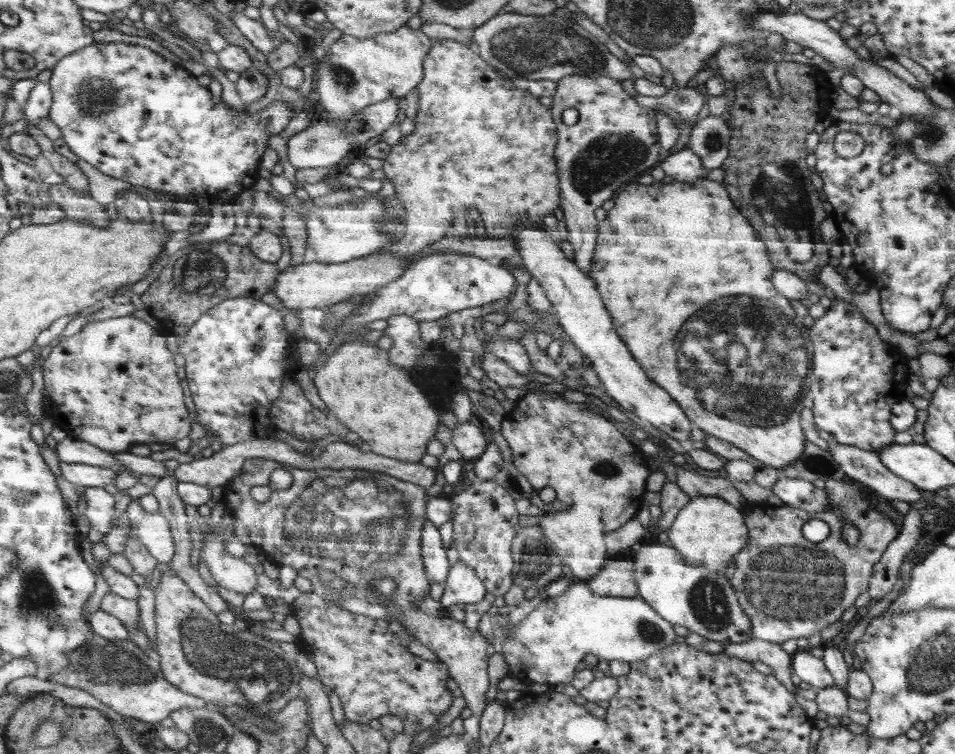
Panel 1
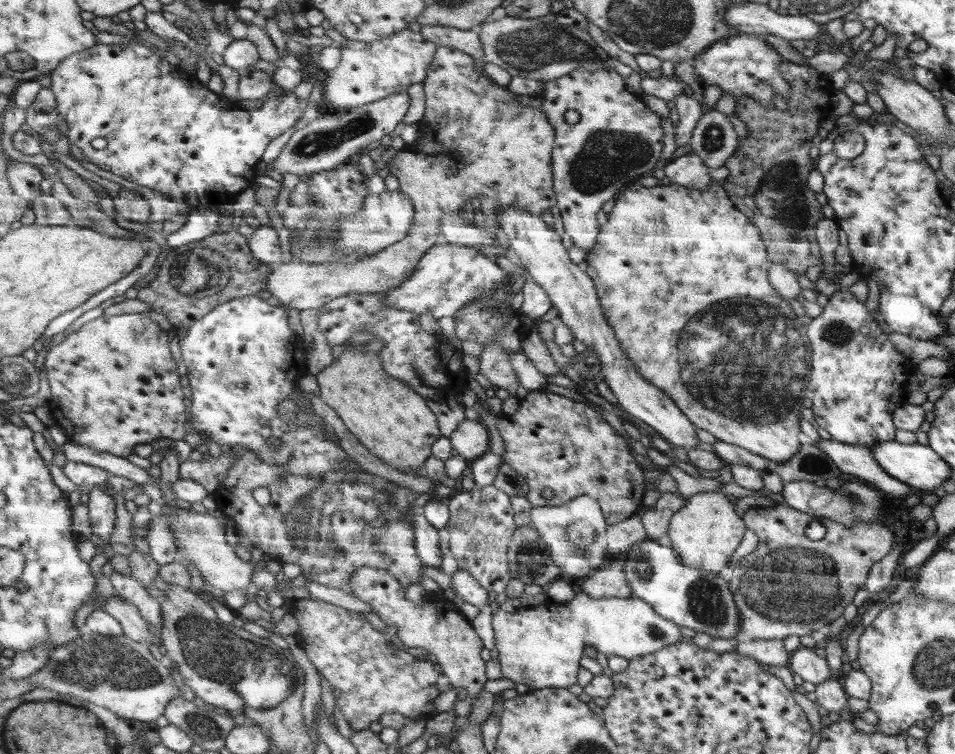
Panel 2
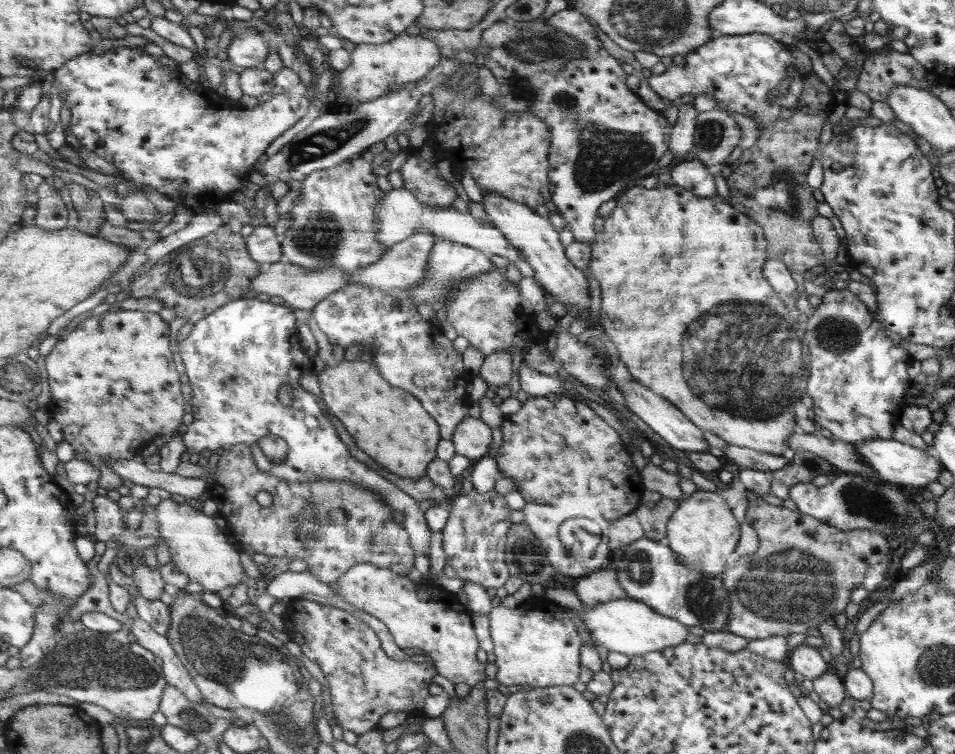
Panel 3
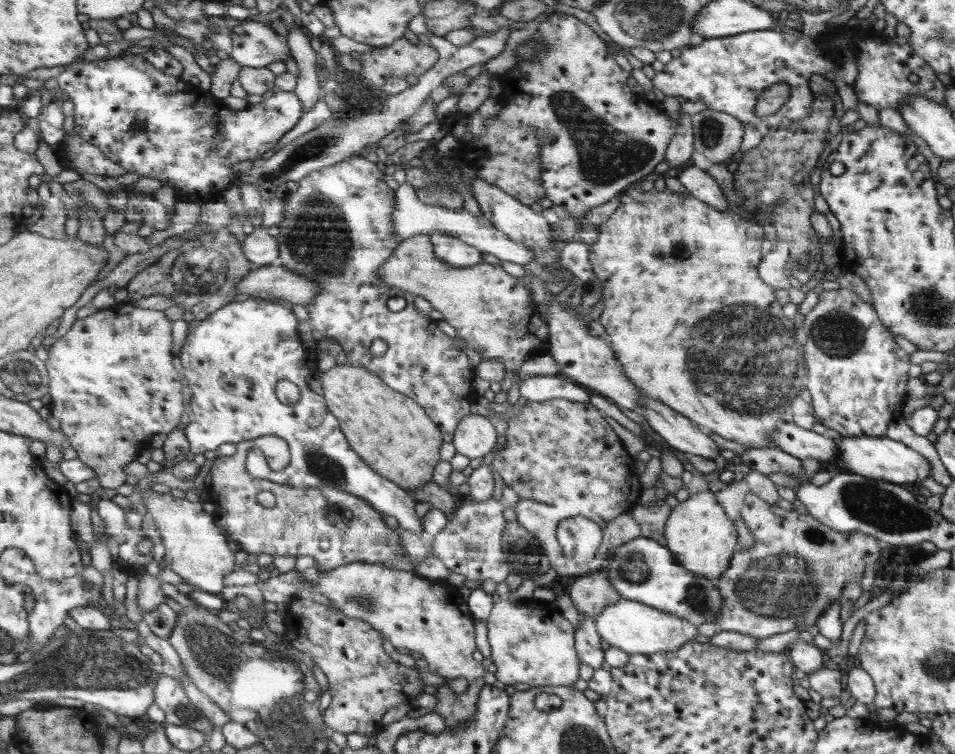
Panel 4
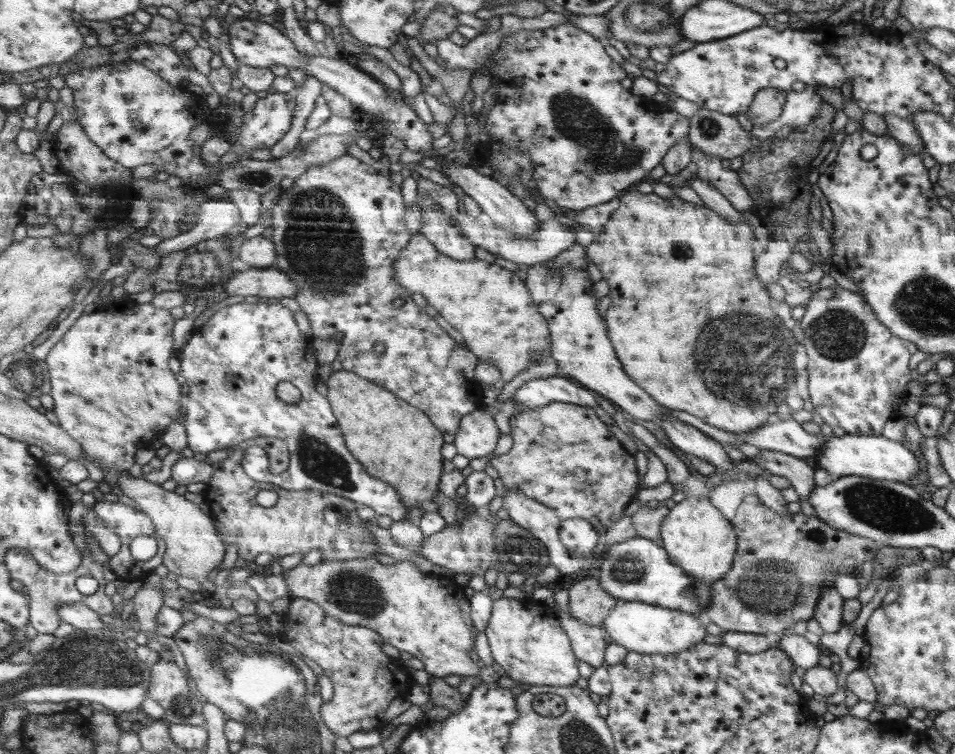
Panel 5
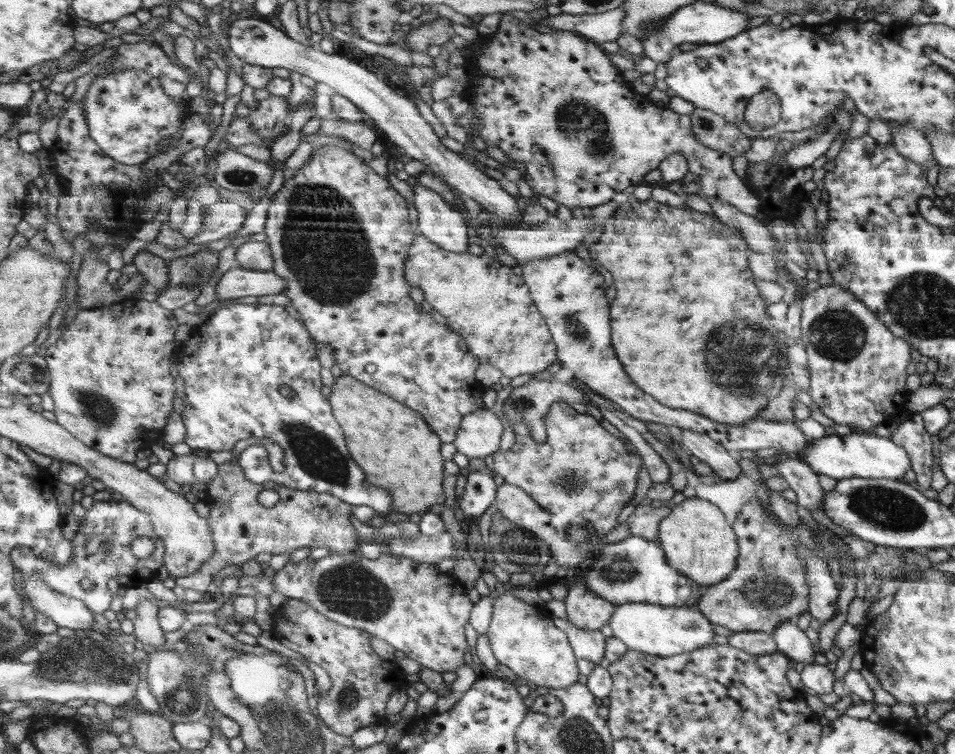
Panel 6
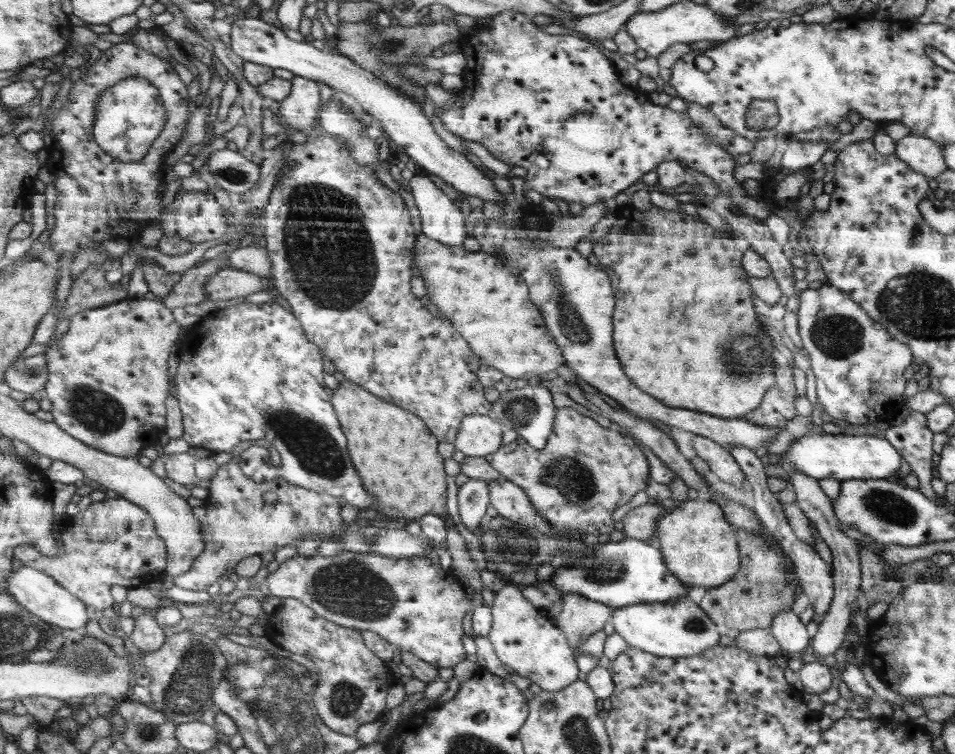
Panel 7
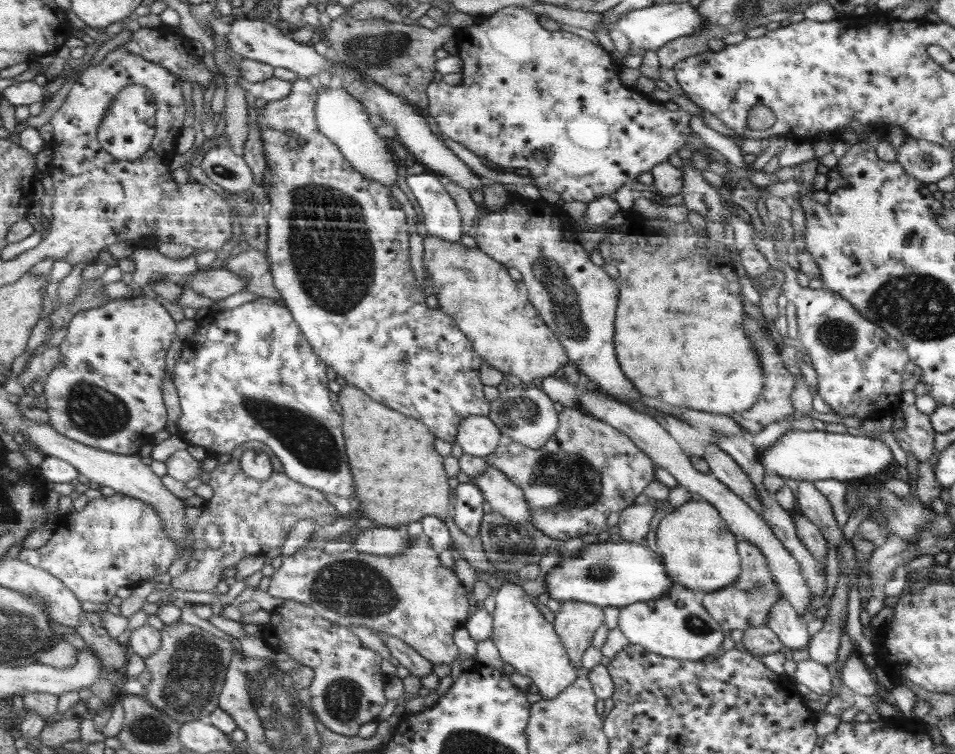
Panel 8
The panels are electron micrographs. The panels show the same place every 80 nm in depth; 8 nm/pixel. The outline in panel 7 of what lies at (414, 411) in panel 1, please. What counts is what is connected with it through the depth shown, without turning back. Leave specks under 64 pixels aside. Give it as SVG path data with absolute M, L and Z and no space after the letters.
M346 379L334 390L333 407L346 433L350 458L354 458L354 466L362 470L362 478L366 478L366 490L370 490L369 493L377 498L376 506L372 506L376 512L388 519L406 518L408 521L432 513L446 521L446 474L442 470L444 458L438 449L440 439L425 425L425 421Z

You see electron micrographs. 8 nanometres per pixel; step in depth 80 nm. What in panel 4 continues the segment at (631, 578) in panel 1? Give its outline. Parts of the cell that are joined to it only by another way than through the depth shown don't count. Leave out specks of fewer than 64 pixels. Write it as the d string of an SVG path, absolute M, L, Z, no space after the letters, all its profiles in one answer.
M604 570L576 578L568 594L579 613L593 619L598 618L606 607L622 599Z

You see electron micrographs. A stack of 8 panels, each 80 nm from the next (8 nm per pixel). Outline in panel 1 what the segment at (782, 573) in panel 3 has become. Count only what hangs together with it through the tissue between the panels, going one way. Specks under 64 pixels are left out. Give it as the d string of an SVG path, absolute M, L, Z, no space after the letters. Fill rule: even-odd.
M827 479L825 489L830 493L833 505L822 512L802 510L800 507L769 506L761 503L754 510L746 510L746 522L750 522L750 546L735 558L735 572L730 579L737 598L746 615L753 620L753 638L782 644L790 639L809 638L840 620L842 612L854 604L854 600L868 590L873 569L884 552L898 536L896 526L870 508L860 491L842 479ZM843 524L855 524L860 536L854 546L842 538Z

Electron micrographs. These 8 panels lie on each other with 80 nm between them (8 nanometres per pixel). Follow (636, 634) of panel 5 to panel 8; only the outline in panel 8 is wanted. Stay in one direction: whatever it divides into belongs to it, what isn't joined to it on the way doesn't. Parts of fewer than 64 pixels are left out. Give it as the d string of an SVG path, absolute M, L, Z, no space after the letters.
M675 582L672 589L653 601L636 602L619 608L617 628L626 636L629 644L642 646L646 651L686 661L702 661L714 654L724 634L692 589Z

